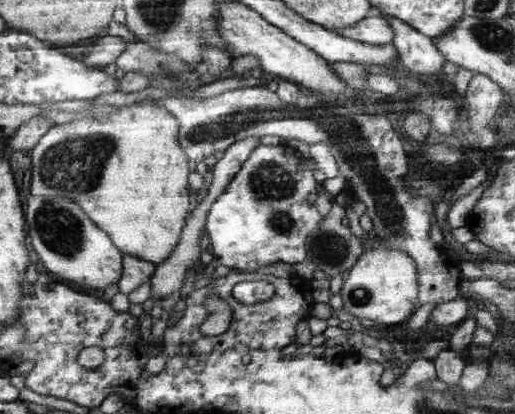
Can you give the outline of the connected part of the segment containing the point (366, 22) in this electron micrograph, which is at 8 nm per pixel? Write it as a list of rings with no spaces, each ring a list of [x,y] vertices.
[[[373,16],[345,27],[339,34],[344,38],[371,45],[389,45],[393,43],[395,37],[391,22]]]

